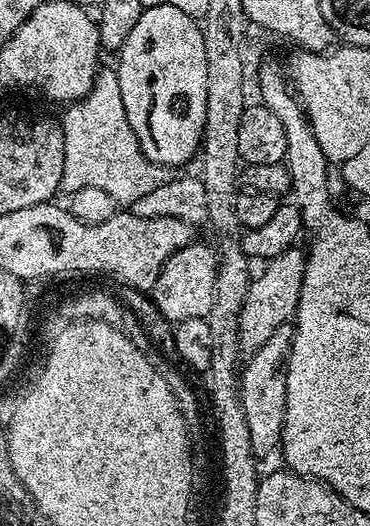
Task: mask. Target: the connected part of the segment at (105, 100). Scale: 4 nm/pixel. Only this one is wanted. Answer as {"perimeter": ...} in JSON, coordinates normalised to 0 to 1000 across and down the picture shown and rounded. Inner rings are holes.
{"perimeter":[[[278,127],[257,143],[254,162],[219,190],[186,200],[178,222],[162,234],[173,255],[173,331],[168,357],[197,369],[227,354],[270,354],[319,380],[322,390],[359,390],[368,376],[389,376],[400,361],[416,361],[454,340],[441,314],[416,312],[395,295],[346,240],[346,217],[335,217],[335,194],[324,186],[319,139],[305,127]]]}

